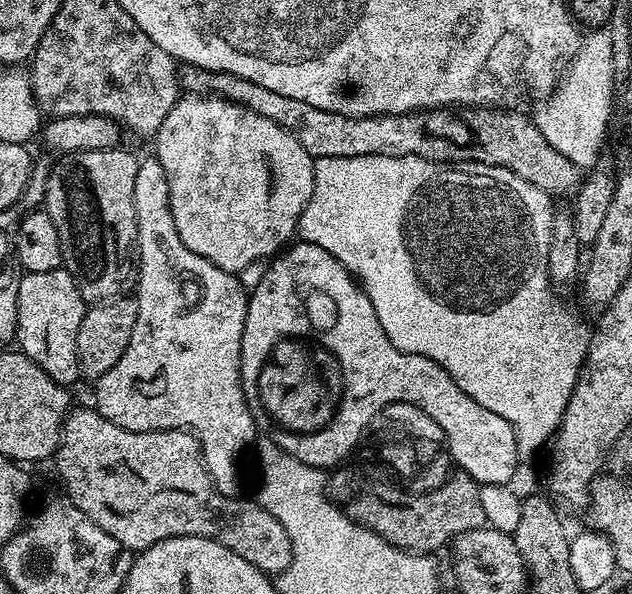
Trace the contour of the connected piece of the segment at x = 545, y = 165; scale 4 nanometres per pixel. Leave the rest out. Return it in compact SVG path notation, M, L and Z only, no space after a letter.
M181 64L176 70L176 77L180 81L181 90L188 95L211 95L213 97L224 97L227 101L233 101L239 105L245 105L250 111L254 111L258 115L265 116L270 119L270 123L278 123L278 127L282 127L286 131L290 131L290 135L294 135L294 139L298 139L298 143L302 143L302 147L306 147L306 151L312 156L317 157L365 157L366 155L386 155L387 157L417 157L418 159L426 159L427 161L439 161L441 163L471 163L473 165L489 165L490 167L502 167L514 171L514 175L518 175L522 179L526 179L526 183L534 183L534 187L538 187L542 192L548 194L553 199L559 199L569 193L575 194L579 190L582 180L582 169L566 159L559 151L554 151L550 147L546 139L542 137L541 131L535 125L533 118L527 113L516 113L512 107L464 107L457 111L451 109L425 109L418 113L403 113L402 115L378 115L377 117L347 117L346 115L338 115L334 111L322 111L318 107L310 107L310 103L302 103L302 99L290 99L287 95L277 95L274 91L267 90L266 87L258 87L256 83L250 83L246 79L242 79L238 75L230 75L229 73L215 73L214 71L206 71L199 69L193 65Z

